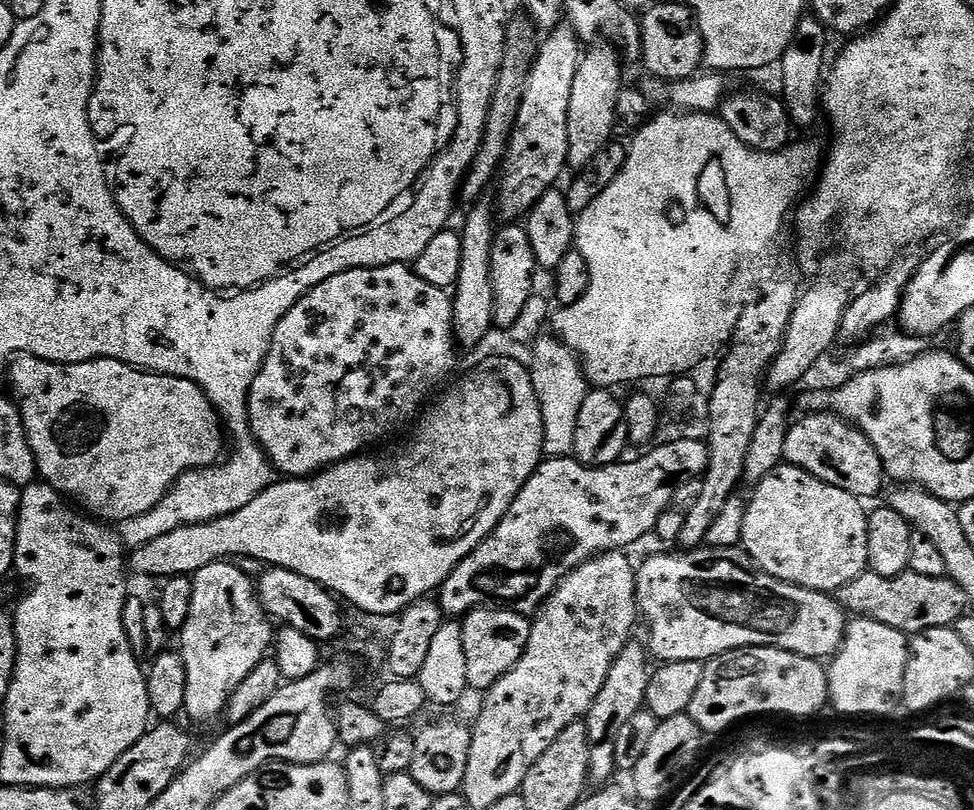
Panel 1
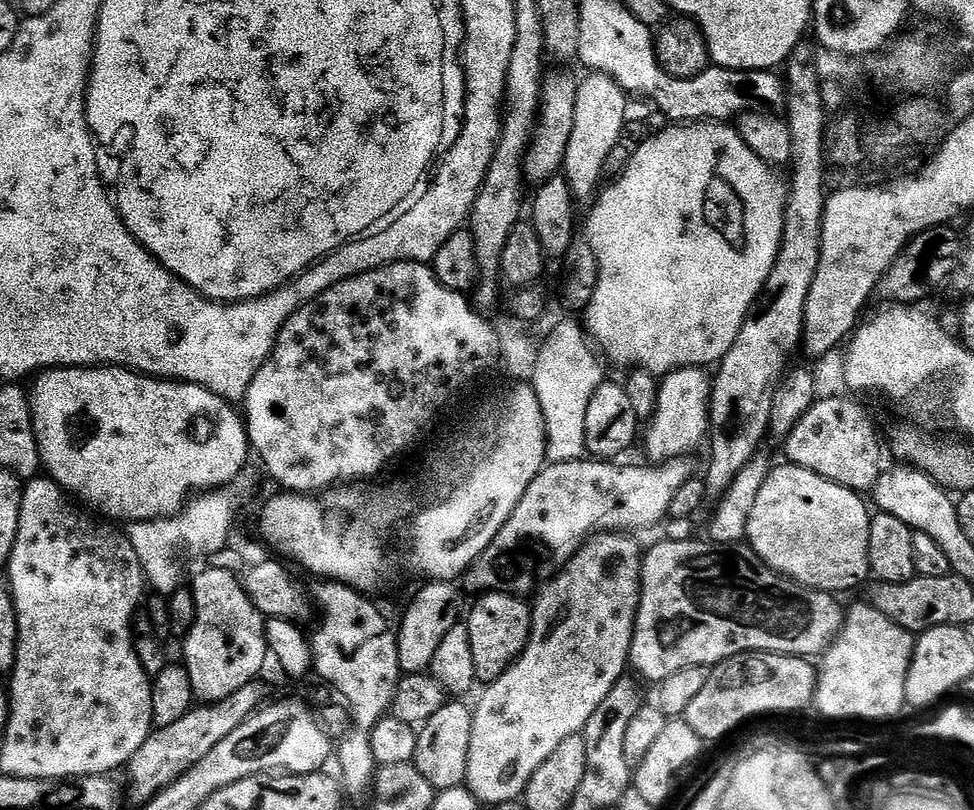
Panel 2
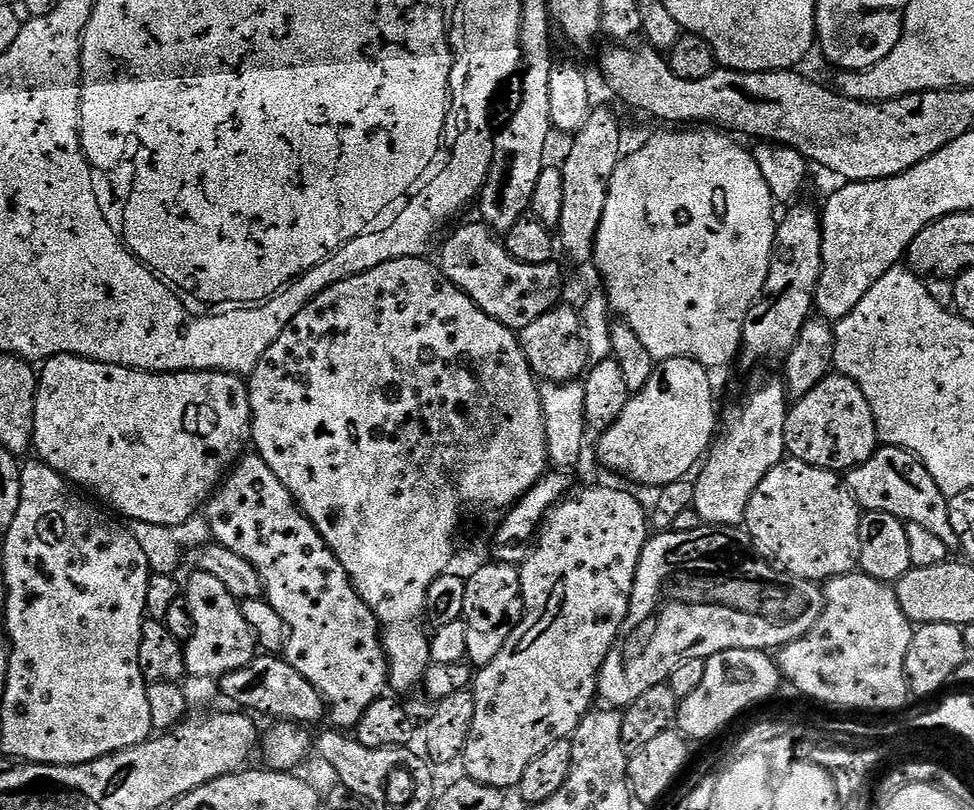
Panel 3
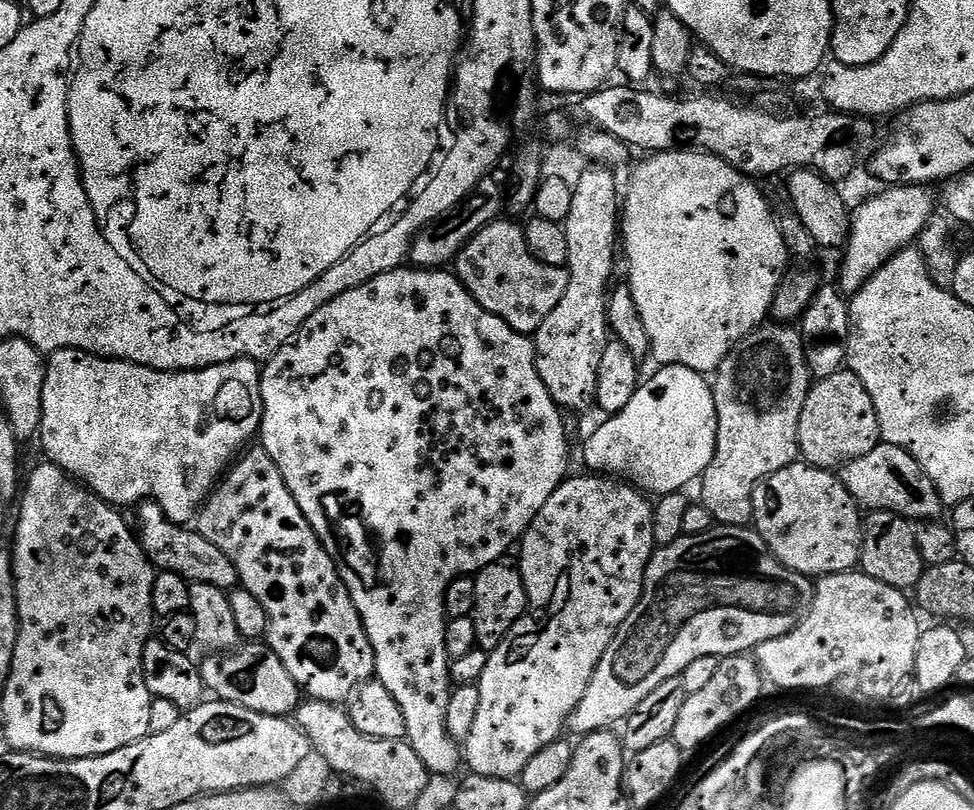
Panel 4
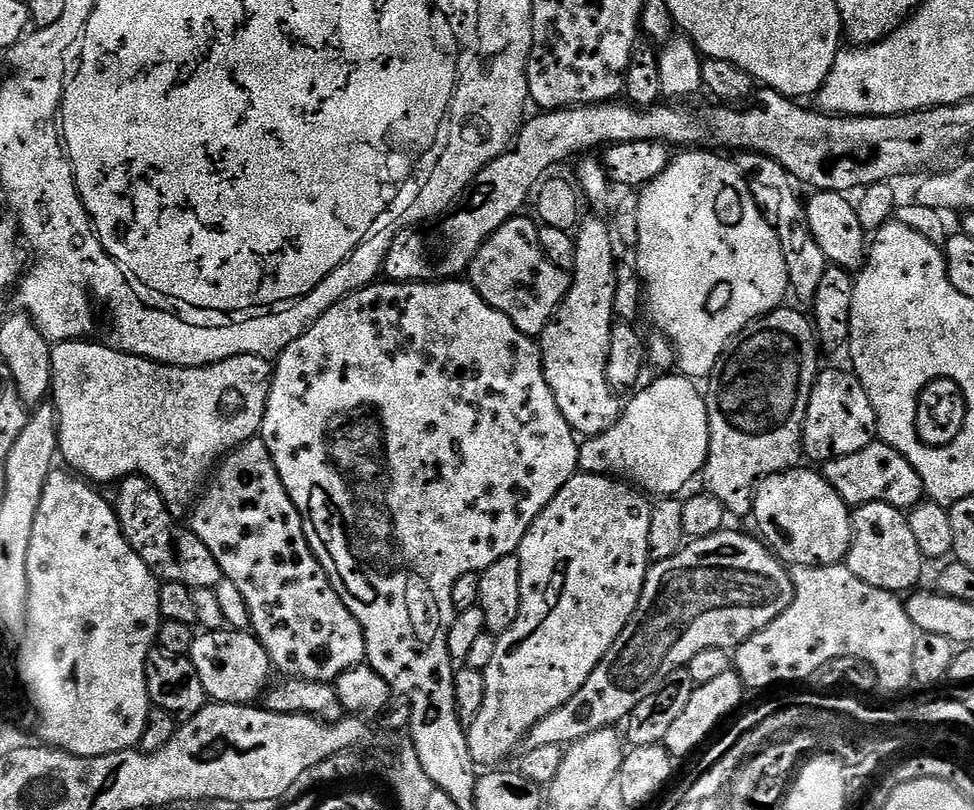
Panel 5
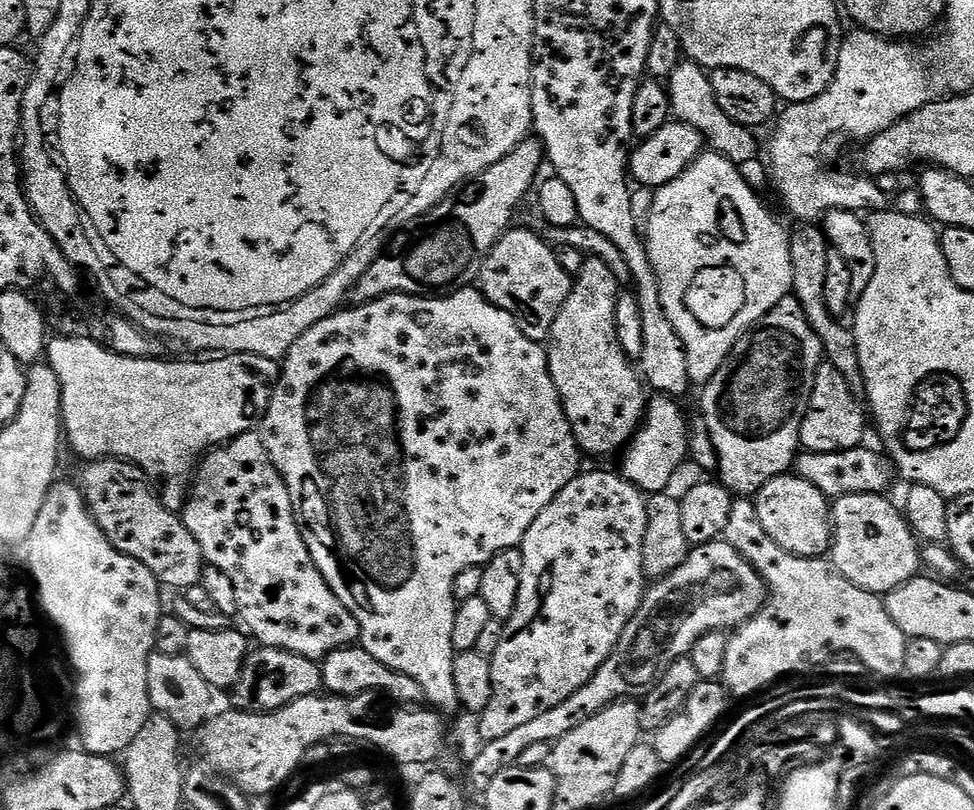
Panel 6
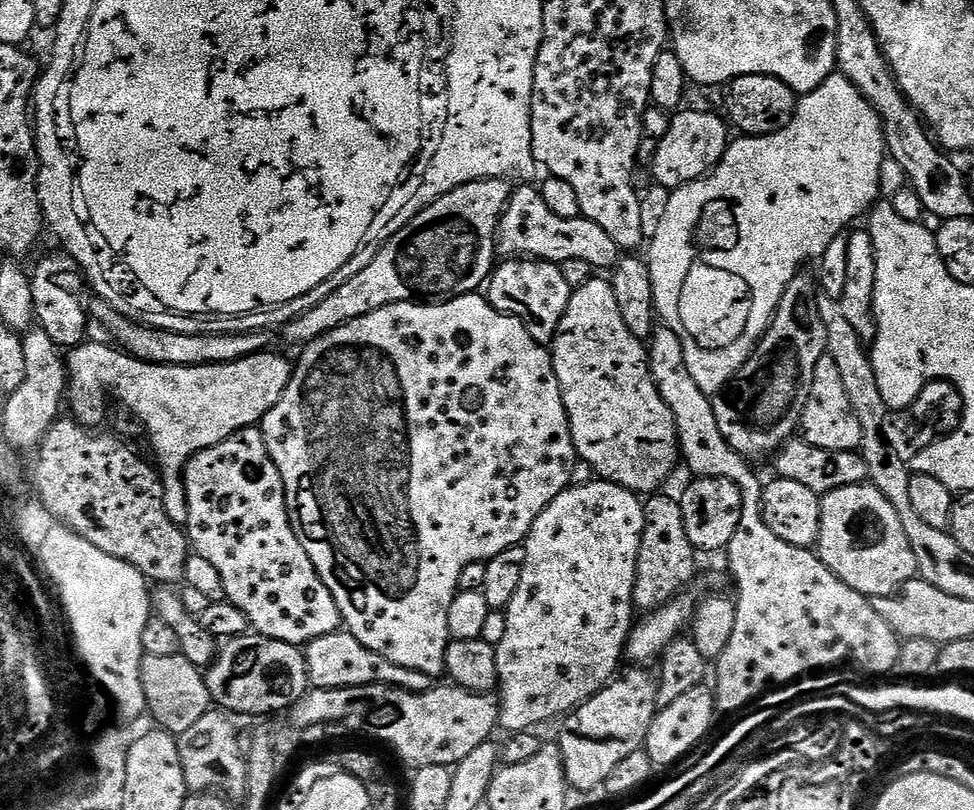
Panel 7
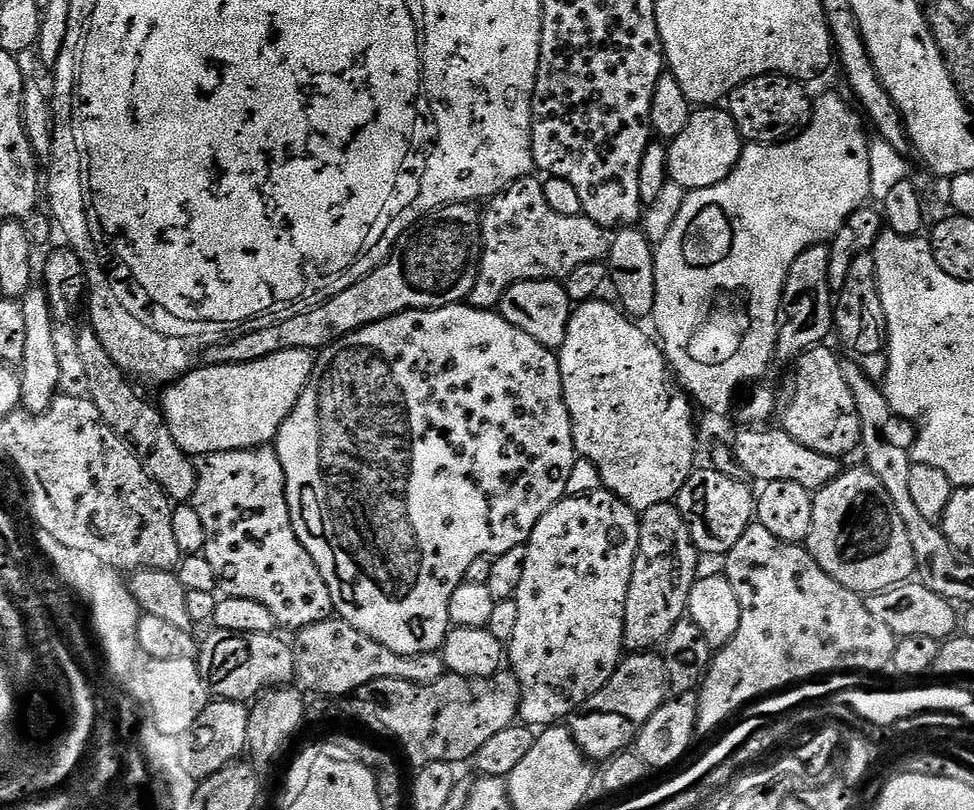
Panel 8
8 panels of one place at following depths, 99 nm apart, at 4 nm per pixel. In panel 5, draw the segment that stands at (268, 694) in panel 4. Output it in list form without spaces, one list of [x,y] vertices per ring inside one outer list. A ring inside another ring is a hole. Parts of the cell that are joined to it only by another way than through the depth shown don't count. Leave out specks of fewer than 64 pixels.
[[[204,630],[192,644],[190,659],[194,670],[198,670],[198,678],[202,678],[202,686],[206,690],[209,701],[218,704],[247,704],[261,699],[262,693],[269,687],[268,675],[273,675],[272,659],[260,645],[260,641],[248,630]]]

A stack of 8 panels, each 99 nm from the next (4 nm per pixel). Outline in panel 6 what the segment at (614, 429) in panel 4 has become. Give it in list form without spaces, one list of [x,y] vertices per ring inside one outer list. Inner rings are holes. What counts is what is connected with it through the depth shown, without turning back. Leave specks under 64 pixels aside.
[[[655,397],[653,403],[649,403],[645,413],[644,423],[640,431],[629,441],[623,451],[621,475],[624,479],[639,488],[641,492],[656,495],[665,492],[676,468],[680,467],[689,457],[688,438],[690,430],[688,422],[685,422],[683,414],[673,399],[667,397]]]

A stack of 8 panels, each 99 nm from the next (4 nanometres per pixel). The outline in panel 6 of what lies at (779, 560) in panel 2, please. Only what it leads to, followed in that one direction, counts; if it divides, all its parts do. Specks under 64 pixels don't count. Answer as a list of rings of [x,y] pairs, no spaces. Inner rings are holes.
[[[795,474],[776,476],[760,488],[754,503],[762,530],[766,530],[782,550],[795,556],[820,558],[831,549],[832,509],[829,497],[824,496],[818,486],[810,486],[810,482]]]

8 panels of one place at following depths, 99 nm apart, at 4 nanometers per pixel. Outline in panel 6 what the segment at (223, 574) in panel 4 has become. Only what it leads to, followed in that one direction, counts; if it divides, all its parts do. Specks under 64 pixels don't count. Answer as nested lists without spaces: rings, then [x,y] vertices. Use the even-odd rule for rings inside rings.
[[[111,458],[93,460],[85,468],[88,469],[78,479],[78,487],[96,525],[112,545],[122,554],[142,562],[165,589],[197,587],[204,579],[206,567],[202,550],[194,542],[194,534],[186,530],[183,519],[164,505],[144,471],[137,464]]]

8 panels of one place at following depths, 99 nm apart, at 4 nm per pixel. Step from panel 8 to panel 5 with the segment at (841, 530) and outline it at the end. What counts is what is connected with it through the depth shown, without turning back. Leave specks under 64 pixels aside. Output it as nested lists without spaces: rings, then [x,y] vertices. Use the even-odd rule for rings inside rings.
[[[882,502],[861,504],[852,512],[852,545],[846,563],[862,582],[897,594],[911,593],[919,585],[916,583],[926,567],[925,558],[918,550],[918,541],[910,531],[907,515]]]

